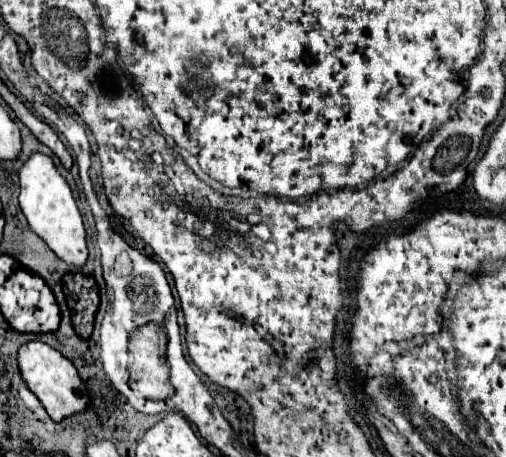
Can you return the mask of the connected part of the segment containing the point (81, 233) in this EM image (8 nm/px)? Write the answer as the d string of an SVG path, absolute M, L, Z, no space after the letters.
M34 153L20 169L20 209L28 219L30 229L68 265L82 267L88 259L86 231L82 215L76 207L66 179L58 173L52 159L44 153Z

